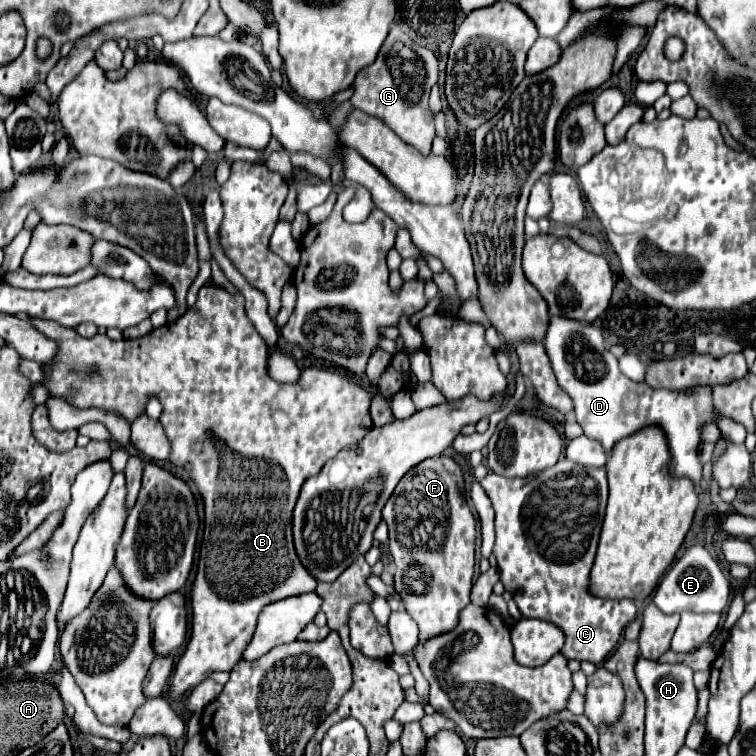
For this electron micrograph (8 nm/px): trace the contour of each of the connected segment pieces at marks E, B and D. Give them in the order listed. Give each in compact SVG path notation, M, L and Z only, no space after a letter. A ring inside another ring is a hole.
M691 545L685 551L685 555L663 575L655 589L653 601L663 613L669 615L681 613L683 609L695 609L697 613L703 611L721 613L729 605L729 581L703 545Z
M205 283L199 289L197 303L187 309L185 315L139 339L111 341L107 335L85 339L77 335L75 329L39 319L31 319L31 325L59 341L59 363L47 367L51 377L45 383L55 397L65 399L75 407L115 409L127 417L131 391L143 391L143 399L151 393L157 395L163 405L161 425L171 441L169 461L173 467L187 469L203 497L205 529L197 575L189 595L193 615L191 639L171 673L167 689L169 697L187 697L195 687L189 693L185 707L191 713L199 713L223 691L223 685L207 677L215 671L231 671L235 667L245 645L251 641L259 611L269 603L315 591L317 581L299 565L299 557L295 557L291 513L305 479L317 475L325 461L343 449L343 421L347 421L347 447L359 443L373 427L369 415L371 395L337 369L303 369L299 383L275 383L267 375L267 345L259 333L255 333L255 327L245 313L243 295L231 295L221 287L213 287L213 283ZM95 365L97 373L89 377L87 367Z
M551 317L545 333L545 351L551 361L551 369L559 387L571 397L575 407L577 423L589 439L603 445L605 453L625 437L637 433L643 427L655 425L667 437L669 447L669 473L673 477L691 479L697 489L701 489L701 461L699 443L703 423L711 423L715 407L711 407L711 389L693 387L687 391L651 389L647 383L635 383L627 379L617 365L617 357L605 345L603 333L587 323Z

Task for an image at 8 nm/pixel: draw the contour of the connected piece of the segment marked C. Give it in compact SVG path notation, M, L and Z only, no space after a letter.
M559 459L553 467L541 471L539 475L533 475L533 477L525 477L525 479L507 479L507 477L501 477L501 475L495 475L495 473L487 473L485 479L479 481L481 487L485 489L485 493L489 495L491 503L493 503L493 509L495 509L495 531L497 531L497 541L495 541L495 547L493 547L493 553L497 557L497 567L499 567L499 575L501 575L501 583L505 585L505 589L513 595L513 601L517 603L519 611L523 617L527 619L543 619L543 621L549 621L553 625L557 625L559 629L563 629L565 633L565 645L561 649L561 653L567 657L567 659L577 659L577 661L591 661L591 663L603 663L607 659L607 655L615 649L619 637L621 637L621 631L623 627L635 619L637 615L637 607L633 601L627 601L627 599L621 599L621 601L611 601L611 599L599 599L599 597L593 597L589 595L587 591L587 585L589 585L589 573L591 573L591 567L593 567L593 559L595 559L595 549L597 549L597 541L599 541L599 533L601 533L601 523L603 523L603 515L605 515L605 505L607 505L607 473L605 473L605 467L585 467L585 465L575 465L573 461L567 461L567 459Z

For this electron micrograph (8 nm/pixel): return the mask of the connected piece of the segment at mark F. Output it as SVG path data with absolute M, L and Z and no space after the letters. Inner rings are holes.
M441 455L411 469L383 507L383 519L389 525L387 545L395 559L393 589L403 609L419 625L419 643L453 631L459 613L469 605L475 553L475 519L465 501L459 465ZM399 517L407 517L407 541L403 545L395 541Z

